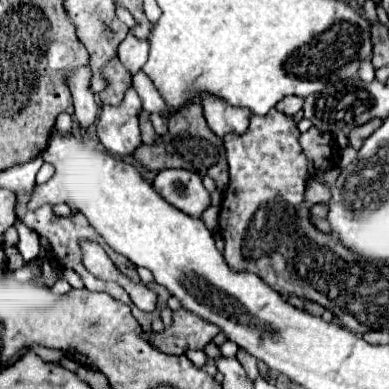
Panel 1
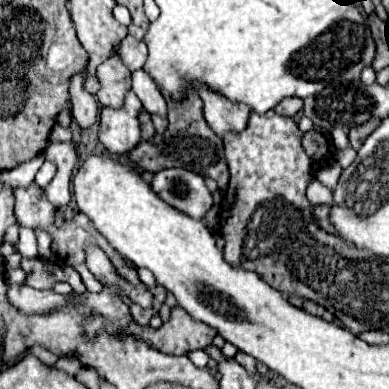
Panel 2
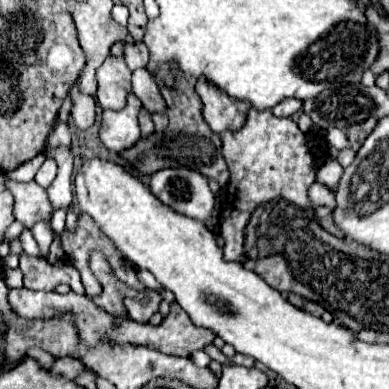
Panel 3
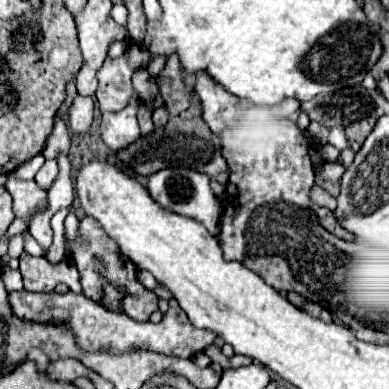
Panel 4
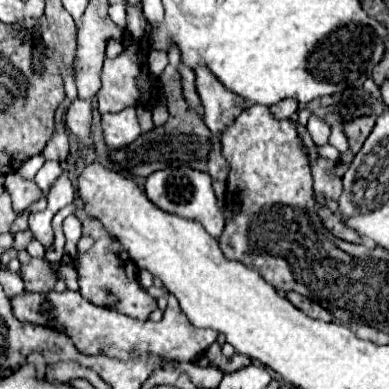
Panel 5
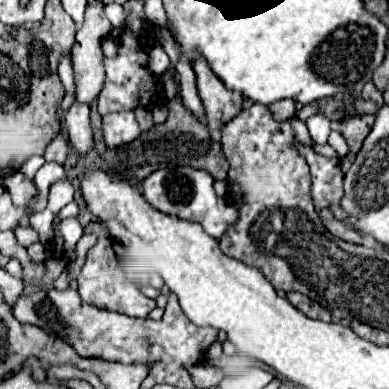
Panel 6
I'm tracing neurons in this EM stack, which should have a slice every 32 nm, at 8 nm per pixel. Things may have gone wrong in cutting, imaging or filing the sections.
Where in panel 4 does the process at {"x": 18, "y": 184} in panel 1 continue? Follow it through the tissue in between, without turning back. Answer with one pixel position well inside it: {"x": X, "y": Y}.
{"x": 27, "y": 172}

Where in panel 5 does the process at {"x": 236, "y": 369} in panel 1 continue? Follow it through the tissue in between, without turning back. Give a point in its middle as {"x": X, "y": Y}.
{"x": 236, "y": 387}

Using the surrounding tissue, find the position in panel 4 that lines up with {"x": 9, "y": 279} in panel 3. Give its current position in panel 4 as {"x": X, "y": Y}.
{"x": 9, "y": 279}

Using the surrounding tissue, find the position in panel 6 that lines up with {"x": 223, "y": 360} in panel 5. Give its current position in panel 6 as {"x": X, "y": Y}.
{"x": 223, "y": 360}

